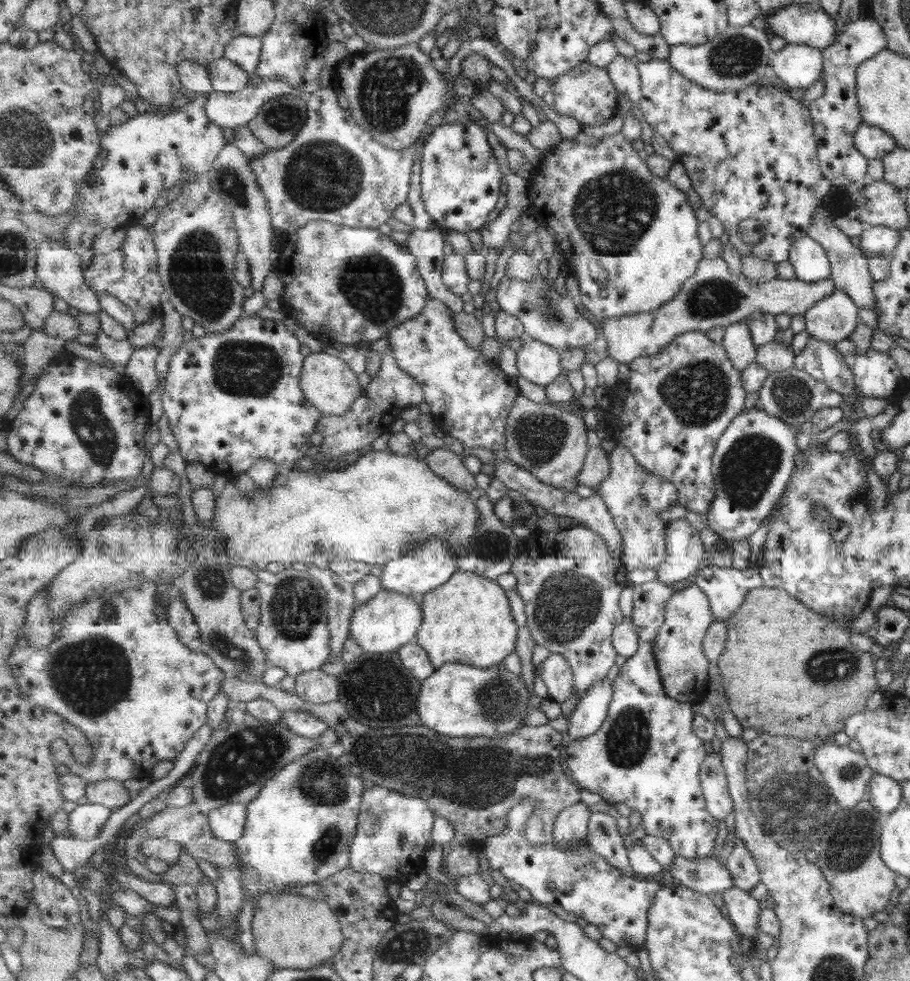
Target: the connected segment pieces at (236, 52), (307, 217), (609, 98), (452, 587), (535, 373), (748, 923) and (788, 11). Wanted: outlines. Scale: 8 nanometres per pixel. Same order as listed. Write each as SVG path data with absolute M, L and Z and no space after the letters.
M237 35L227 45L225 57L253 75L260 63L262 46L262 37Z
M332 87L304 93L308 119L295 140L283 148L276 148L251 160L251 169L269 201L273 227L283 233L303 229L312 221L327 221L335 225L378 230L394 216L395 210L407 204L411 190L411 172L415 162L415 147L395 150L385 146L370 131L358 124L350 108L341 108L337 91Z
M589 61L557 78L555 88L551 92L555 98L556 109L562 115L578 120L586 129L605 124L619 110L618 93L608 67L595 66Z
M467 570L454 574L450 581L420 597L423 611L423 624L419 627L418 643L429 653L435 669L448 663L462 663L475 667L495 667L517 646L518 628L520 627L513 616L507 593L495 579L485 578Z
M525 337L524 345L516 354L519 375L536 385L548 387L553 381L561 377L563 370L565 370L562 367L560 351L555 347L549 346L546 342L541 342L539 339Z
M733 886L722 894L722 904L725 905L727 918L734 924L735 930L743 934L746 943L754 942L759 933L757 927L759 905L758 901L748 895L747 892Z
M818 3L787 5L774 10L774 13L769 13L764 20L766 20L767 26L770 28L768 33L783 38L786 44L809 45L819 50L827 48L835 40L836 34L840 29L835 17L827 14Z

